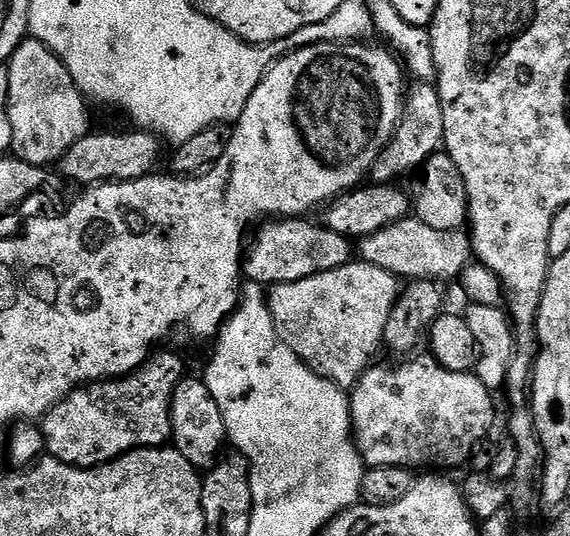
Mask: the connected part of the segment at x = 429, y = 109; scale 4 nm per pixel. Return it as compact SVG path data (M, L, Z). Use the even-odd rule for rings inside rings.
M410 83L405 94L405 109L401 111L401 120L397 123L393 142L382 150L381 157L373 163L372 183L392 184L400 181L400 176L412 168L418 169L430 156L436 154L442 147L444 139L443 106L436 87L432 83Z

